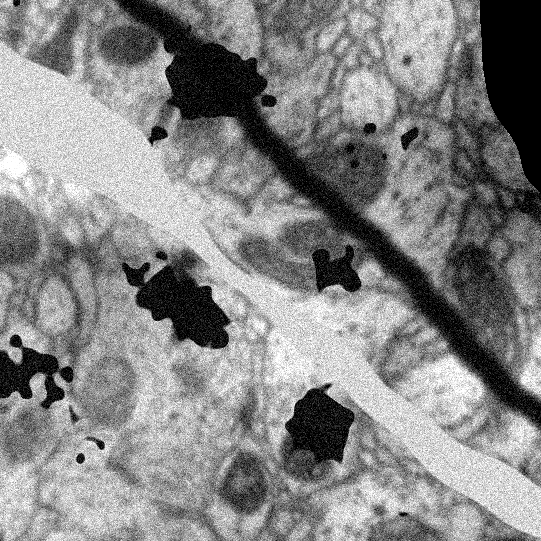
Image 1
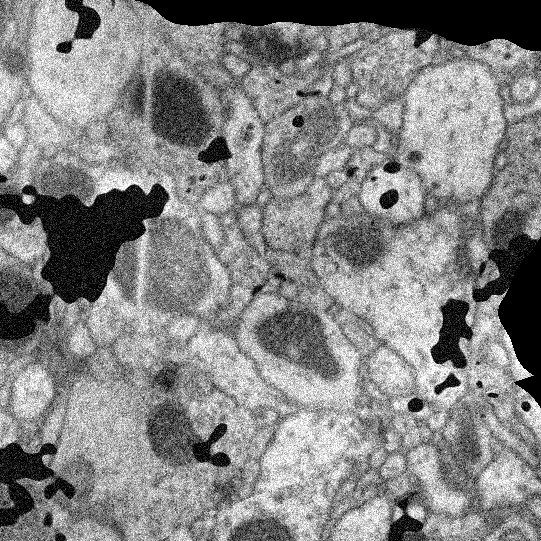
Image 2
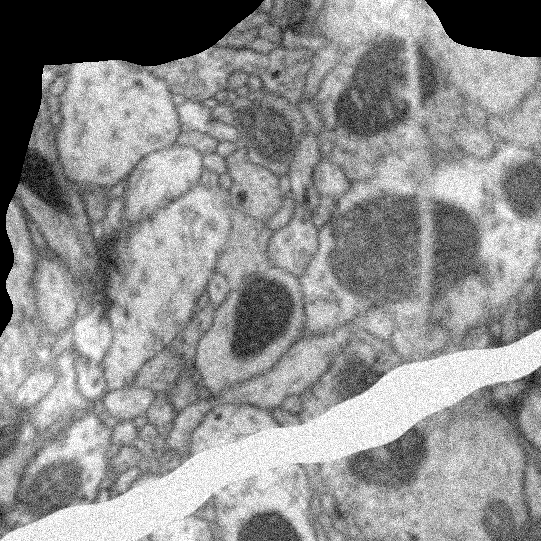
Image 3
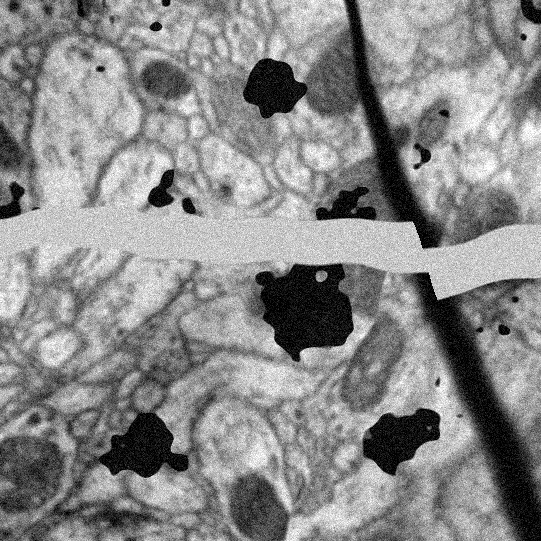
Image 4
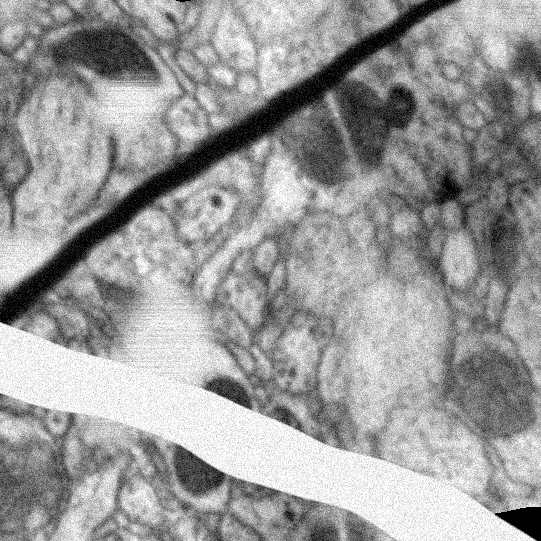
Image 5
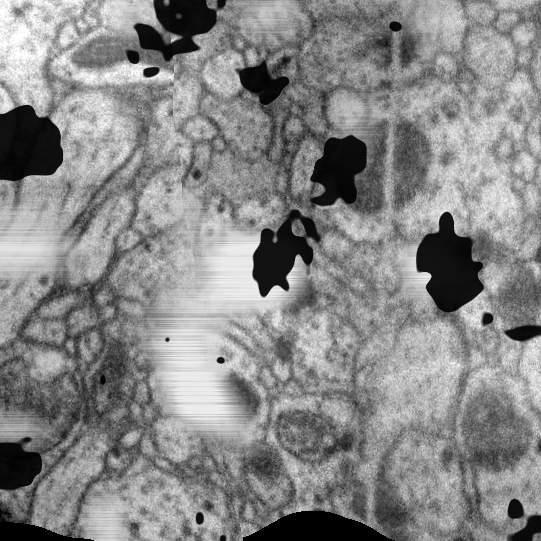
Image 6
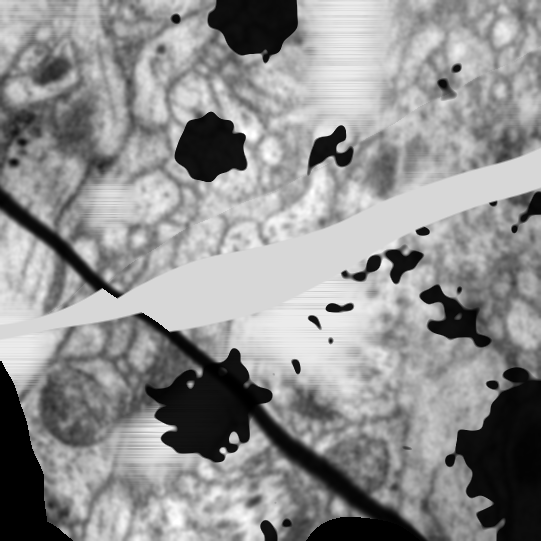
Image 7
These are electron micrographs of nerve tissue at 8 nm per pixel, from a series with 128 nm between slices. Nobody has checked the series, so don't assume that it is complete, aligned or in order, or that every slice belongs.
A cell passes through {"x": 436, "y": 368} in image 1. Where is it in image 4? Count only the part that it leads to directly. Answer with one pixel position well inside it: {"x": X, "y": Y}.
{"x": 163, "y": 487}

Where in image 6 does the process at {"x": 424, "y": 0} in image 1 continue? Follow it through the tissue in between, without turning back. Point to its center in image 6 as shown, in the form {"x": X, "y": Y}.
{"x": 90, "y": 133}

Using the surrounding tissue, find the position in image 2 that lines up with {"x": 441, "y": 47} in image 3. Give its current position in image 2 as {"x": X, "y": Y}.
{"x": 121, "y": 66}

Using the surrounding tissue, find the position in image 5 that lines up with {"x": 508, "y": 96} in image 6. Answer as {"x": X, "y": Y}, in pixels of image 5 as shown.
{"x": 437, "y": 55}

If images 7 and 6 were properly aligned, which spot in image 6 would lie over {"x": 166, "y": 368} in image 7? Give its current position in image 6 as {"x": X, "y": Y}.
{"x": 109, "y": 358}

